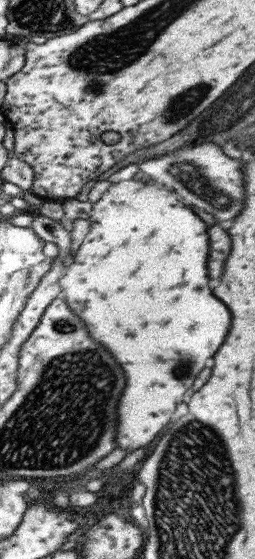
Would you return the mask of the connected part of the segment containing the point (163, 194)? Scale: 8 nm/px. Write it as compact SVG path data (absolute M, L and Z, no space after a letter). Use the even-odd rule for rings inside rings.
M146 178L112 183L100 199L91 204L87 222L88 232L72 256L72 264L60 275L60 292L56 297L74 306L74 314L86 324L88 334L112 354L126 376L126 386L118 402L118 448L92 466L106 469L124 458L124 450L132 452L152 442L170 422L176 404L182 402L182 394L192 386L196 374L222 344L230 326L230 314L208 288L208 226L204 226L190 210L190 204L176 192Z

